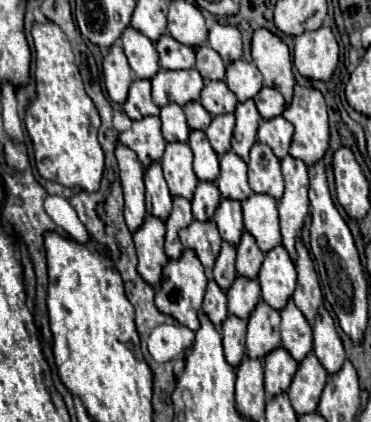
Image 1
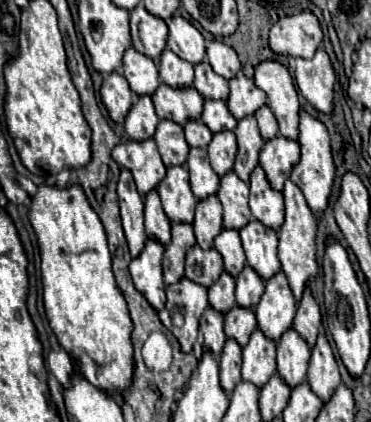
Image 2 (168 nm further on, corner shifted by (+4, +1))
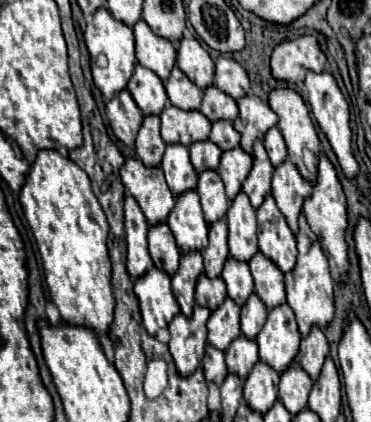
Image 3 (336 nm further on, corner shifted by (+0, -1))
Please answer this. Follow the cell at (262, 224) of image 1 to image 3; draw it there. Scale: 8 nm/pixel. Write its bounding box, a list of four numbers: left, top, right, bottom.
[250,252,286,310]

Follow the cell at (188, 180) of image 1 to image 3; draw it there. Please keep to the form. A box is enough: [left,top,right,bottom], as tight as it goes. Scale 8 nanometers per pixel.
[168,192,208,252]

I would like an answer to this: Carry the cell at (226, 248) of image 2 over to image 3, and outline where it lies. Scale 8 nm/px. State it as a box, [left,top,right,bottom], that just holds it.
[222,258,254,306]

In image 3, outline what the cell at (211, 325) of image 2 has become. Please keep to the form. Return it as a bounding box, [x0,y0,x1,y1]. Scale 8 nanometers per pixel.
[202,344,228,386]

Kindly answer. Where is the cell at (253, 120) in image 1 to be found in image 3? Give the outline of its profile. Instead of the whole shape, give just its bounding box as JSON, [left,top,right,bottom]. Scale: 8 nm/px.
[242,142,272,208]

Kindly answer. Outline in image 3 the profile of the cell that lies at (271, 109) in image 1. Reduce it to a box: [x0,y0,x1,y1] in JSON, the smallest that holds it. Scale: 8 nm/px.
[264,128,286,166]

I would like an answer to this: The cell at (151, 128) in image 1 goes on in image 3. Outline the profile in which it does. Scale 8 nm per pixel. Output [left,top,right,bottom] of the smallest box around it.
[120,158,174,226]

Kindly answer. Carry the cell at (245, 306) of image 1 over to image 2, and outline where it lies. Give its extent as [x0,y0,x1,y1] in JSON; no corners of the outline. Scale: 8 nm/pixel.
[224,306,256,346]

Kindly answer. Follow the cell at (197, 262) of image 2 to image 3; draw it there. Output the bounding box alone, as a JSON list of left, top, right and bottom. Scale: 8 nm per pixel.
[196,274,226,310]

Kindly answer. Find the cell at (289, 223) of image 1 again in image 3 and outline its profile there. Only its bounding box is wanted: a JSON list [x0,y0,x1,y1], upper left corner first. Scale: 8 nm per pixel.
[286,214,334,336]

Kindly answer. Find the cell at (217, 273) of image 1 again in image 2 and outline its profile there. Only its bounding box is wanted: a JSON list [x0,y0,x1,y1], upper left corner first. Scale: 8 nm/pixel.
[208,270,236,314]

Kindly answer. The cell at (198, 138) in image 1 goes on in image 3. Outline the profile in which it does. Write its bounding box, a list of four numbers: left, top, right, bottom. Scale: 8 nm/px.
[196,170,228,224]

